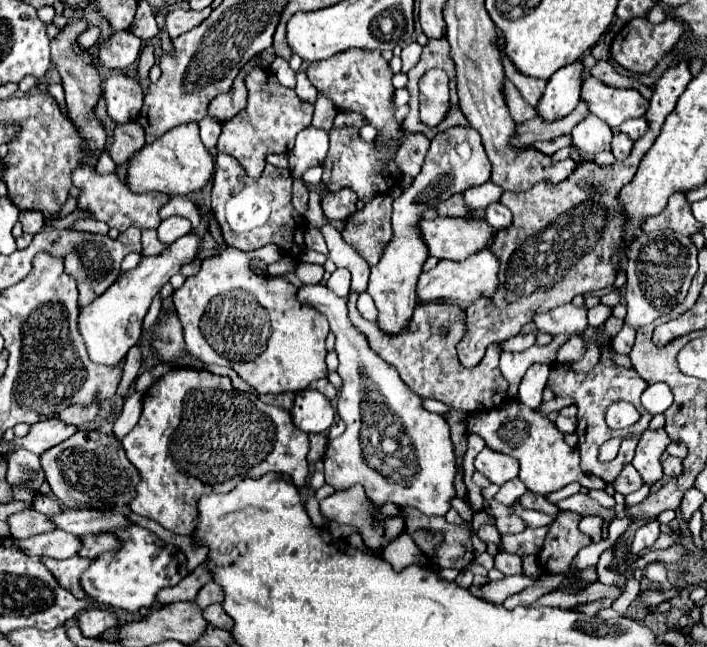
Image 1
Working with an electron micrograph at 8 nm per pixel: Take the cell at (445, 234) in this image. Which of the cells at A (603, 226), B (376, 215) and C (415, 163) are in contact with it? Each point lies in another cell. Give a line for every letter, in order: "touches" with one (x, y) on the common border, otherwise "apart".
A: touches (489, 240)
B: apart
C: apart

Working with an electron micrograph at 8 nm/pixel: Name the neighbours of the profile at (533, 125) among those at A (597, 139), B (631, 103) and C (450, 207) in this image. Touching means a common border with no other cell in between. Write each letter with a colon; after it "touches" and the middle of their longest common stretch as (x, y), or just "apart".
A: touches (576, 123)
B: touches (585, 105)
C: apart

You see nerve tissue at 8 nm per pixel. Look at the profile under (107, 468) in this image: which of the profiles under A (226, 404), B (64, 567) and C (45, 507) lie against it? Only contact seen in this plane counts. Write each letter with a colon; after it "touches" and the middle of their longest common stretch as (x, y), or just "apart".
A: touches (135, 469)
B: apart
C: touches (56, 499)

